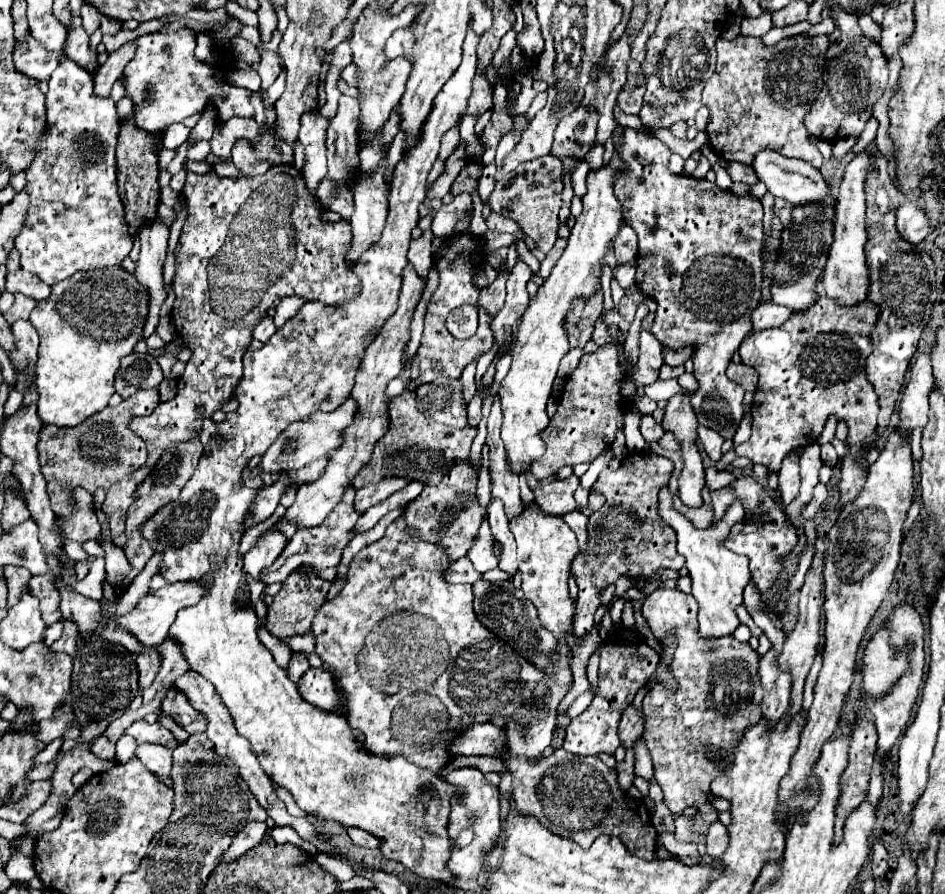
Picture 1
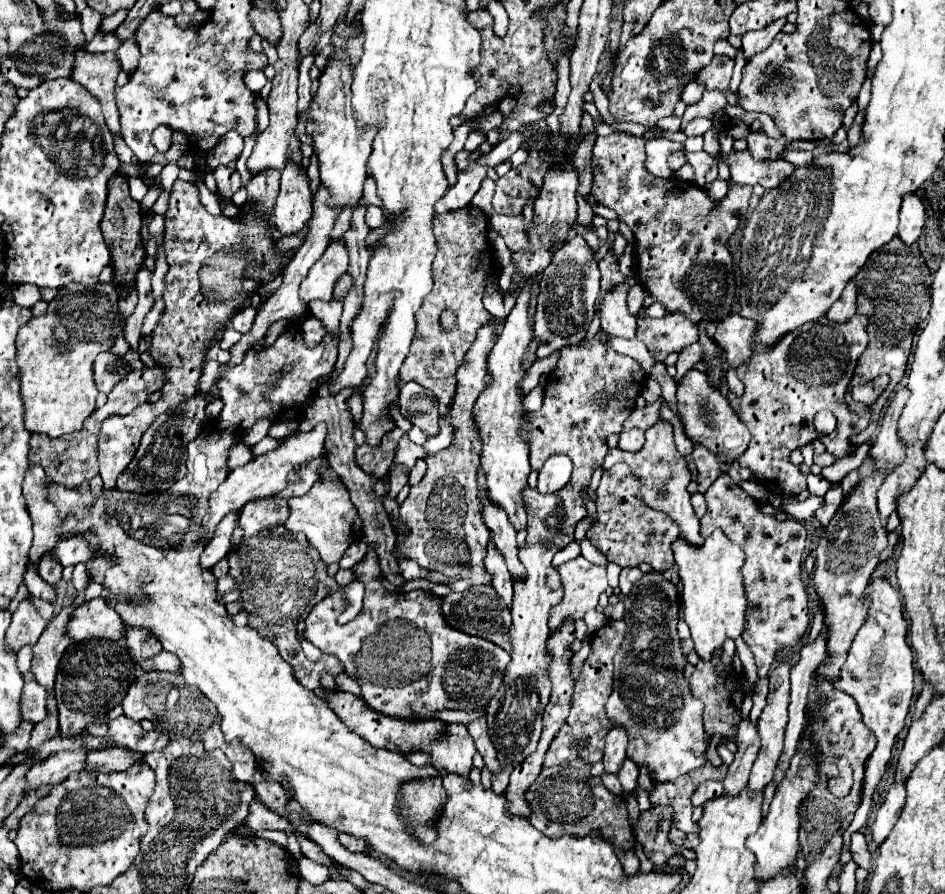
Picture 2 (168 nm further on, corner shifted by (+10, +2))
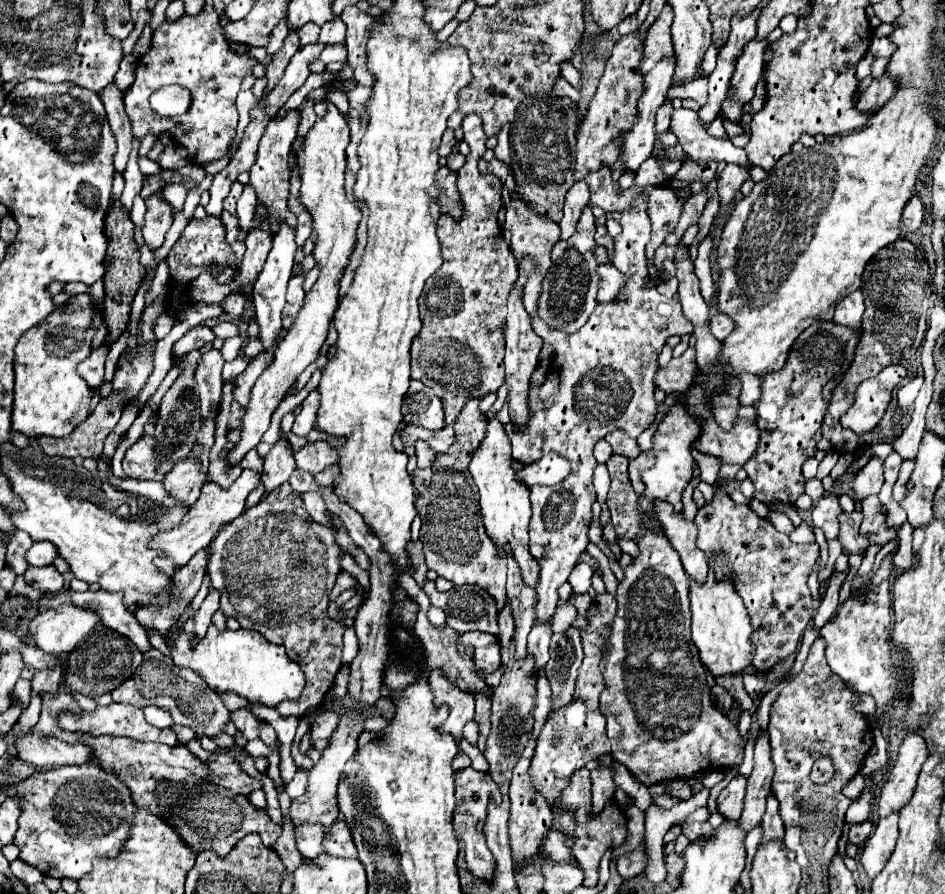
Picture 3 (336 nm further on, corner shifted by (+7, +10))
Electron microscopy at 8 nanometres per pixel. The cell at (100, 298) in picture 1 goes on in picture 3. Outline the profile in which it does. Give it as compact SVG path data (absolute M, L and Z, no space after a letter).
M79 294L71 302L65 304L63 312L55 310L43 320L41 324L33 326L25 332L17 346L15 346L15 398L13 398L13 414L11 414L11 428L15 432L25 434L27 438L41 438L41 436L67 436L79 424L83 424L91 412L91 390L85 380L77 374L77 364L89 356L91 340L95 330L103 326L101 306L95 308L91 304L89 294Z

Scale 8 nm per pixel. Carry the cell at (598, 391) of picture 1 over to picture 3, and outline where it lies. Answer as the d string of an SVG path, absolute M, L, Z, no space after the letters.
M645 194L637 196L633 200L631 210L621 212L621 234L613 238L613 260L611 264L623 272L627 276L623 288L621 288L621 296L617 296L617 300L609 302L609 304L597 304L593 316L589 316L587 324L583 328L579 328L575 334L567 334L561 330L553 330L549 328L539 316L537 316L537 296L541 296L541 280L545 278L545 272L549 270L551 264L551 250L553 244L559 240L559 226L547 218L541 218L537 214L533 214L531 210L527 210L527 206L521 200L511 200L511 204L507 206L507 220L505 220L505 230L511 232L511 252L515 256L515 260L521 260L521 256L533 256L533 260L537 260L537 272L533 272L533 276L529 276L529 280L525 282L525 308L529 308L529 316L533 316L533 330L537 332L537 336L543 338L543 342L549 342L555 346L555 360L547 372L547 378L541 386L531 388L529 392L529 406L535 412L533 420L529 422L529 426L519 428L513 432L513 458L521 464L533 464L539 458L543 458L547 452L557 452L561 456L565 456L571 462L571 472L569 476L557 486L561 492L569 492L569 494L531 494L531 506L533 506L533 516L531 516L531 524L529 524L529 550L533 554L533 558L537 558L539 562L539 582L535 586L537 590L537 604L535 604L535 620L549 620L549 616L555 614L559 596L557 596L557 588L567 582L569 572L573 570L573 564L577 564L579 554L585 552L589 538L587 538L587 530L589 530L589 522L591 522L591 506L597 500L595 496L595 488L593 488L593 470L597 466L595 456L593 456L593 446L597 444L597 440L605 438L607 432L611 430L623 430L627 436L631 438L639 438L639 434L643 430L647 430L657 416L657 402L653 400L653 392L655 392L655 384L653 384L653 376L657 372L657 356L665 344L665 340L673 334L687 334L693 332L691 322L683 316L681 312L681 304L675 298L667 298L661 296L655 286L649 286L649 278L647 278L647 258L645 258L645 244L649 242L649 232L651 232L651 224L645 212Z

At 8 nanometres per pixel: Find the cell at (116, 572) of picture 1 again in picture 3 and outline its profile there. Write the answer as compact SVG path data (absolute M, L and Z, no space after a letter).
M33 542L25 558L31 566L49 566L57 558L57 550L49 542Z

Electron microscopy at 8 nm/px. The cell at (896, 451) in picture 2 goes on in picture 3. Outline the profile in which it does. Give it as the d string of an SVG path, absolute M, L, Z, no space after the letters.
M873 456L869 464L855 474L855 480L853 480L855 498L865 500L871 494L879 494L881 486L883 486L883 460Z

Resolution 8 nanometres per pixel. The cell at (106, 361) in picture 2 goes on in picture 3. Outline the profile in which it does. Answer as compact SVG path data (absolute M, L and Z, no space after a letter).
M99 346L97 350L93 350L79 366L77 372L79 376L91 386L99 386L103 382L103 366L105 366L105 356L107 356L109 348L107 346Z

